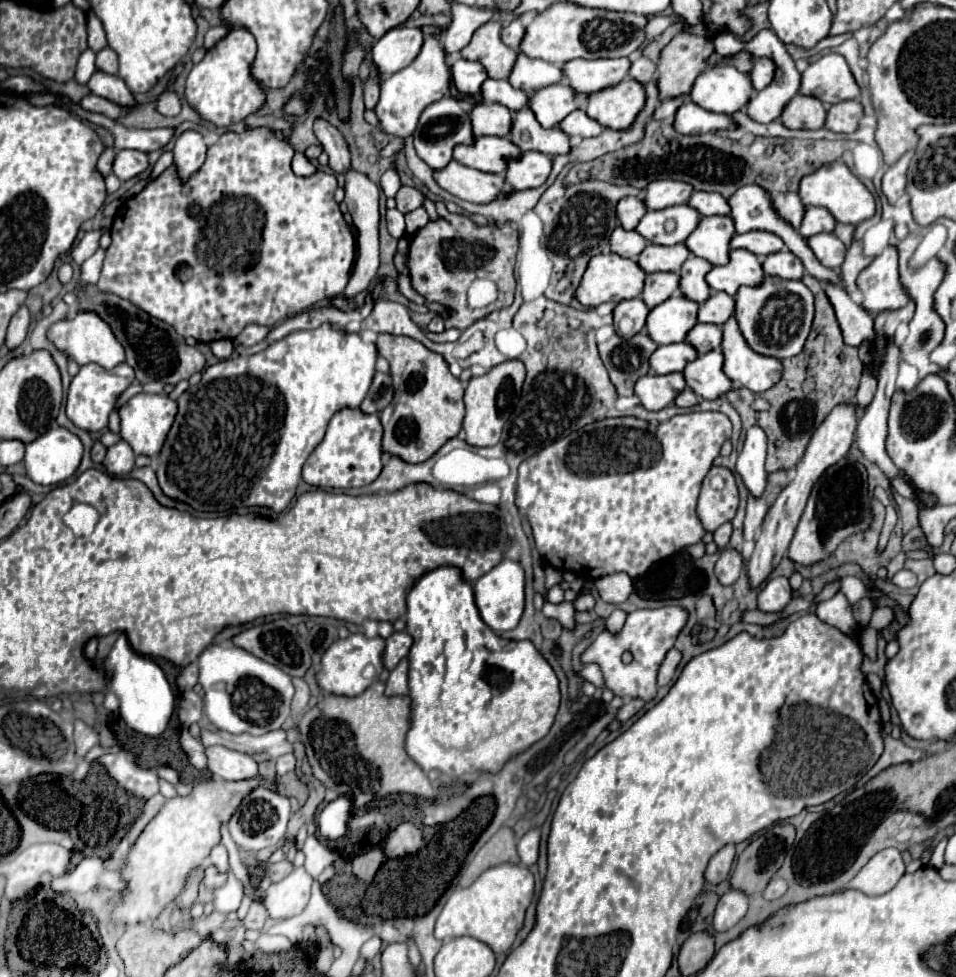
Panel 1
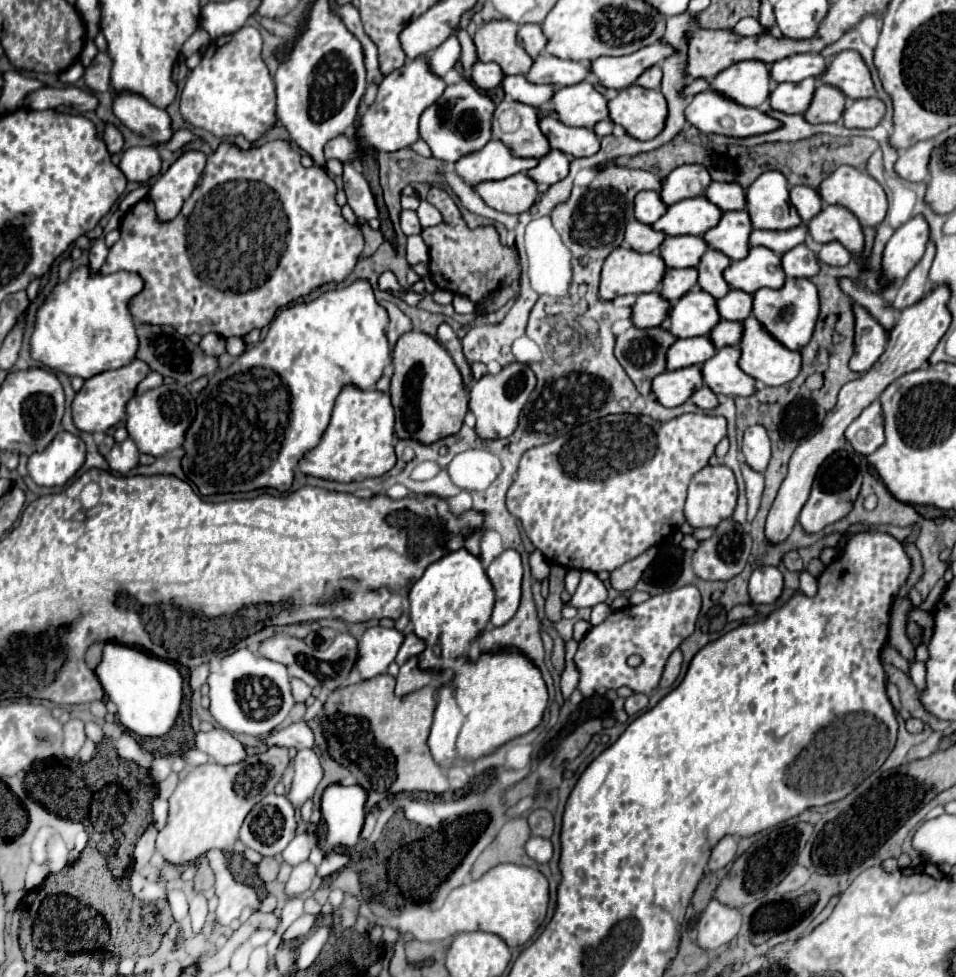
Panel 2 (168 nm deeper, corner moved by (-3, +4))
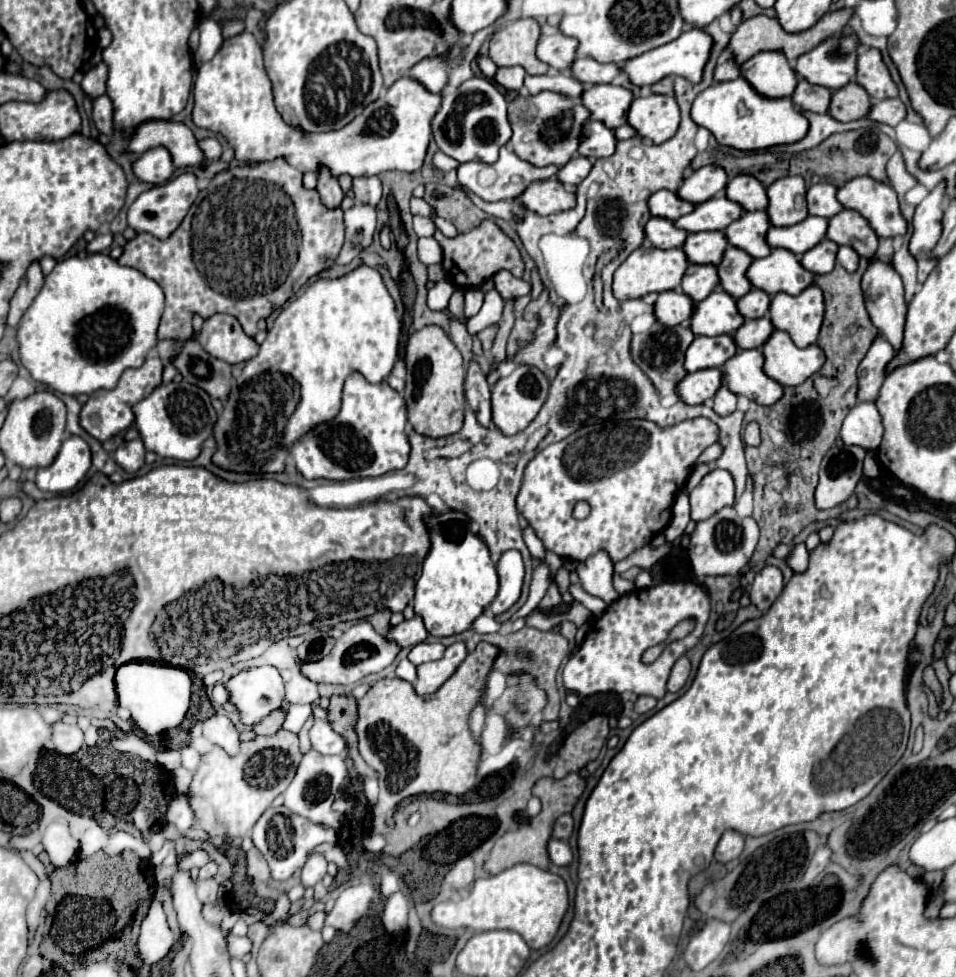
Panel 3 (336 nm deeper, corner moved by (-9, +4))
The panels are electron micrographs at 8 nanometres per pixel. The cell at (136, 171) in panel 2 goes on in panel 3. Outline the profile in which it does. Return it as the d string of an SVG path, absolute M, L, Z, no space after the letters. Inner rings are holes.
M164 147L148 149L138 157L138 161L132 165L134 175L150 185L162 185L166 183L174 173L174 163L170 153Z

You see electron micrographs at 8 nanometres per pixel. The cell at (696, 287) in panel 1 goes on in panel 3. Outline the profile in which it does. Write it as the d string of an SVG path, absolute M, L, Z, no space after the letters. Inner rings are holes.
M738 247L726 249L726 255L724 255L722 263L718 265L718 277L720 277L720 285L724 287L724 291L730 297L738 299L752 289L752 285L748 283L748 279L744 275L750 263L752 263L752 257L746 251L742 251Z

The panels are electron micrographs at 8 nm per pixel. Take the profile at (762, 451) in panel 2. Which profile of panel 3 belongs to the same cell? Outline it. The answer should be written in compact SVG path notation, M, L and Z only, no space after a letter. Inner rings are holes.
M748 423L744 429L744 443L750 447L758 447L760 445L760 429L756 423Z

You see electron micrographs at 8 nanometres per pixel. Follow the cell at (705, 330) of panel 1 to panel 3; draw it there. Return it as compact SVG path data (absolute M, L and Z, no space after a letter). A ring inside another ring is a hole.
M764 315L760 319L746 319L732 337L738 349L756 349L770 337L772 331L774 327L770 323L770 317Z

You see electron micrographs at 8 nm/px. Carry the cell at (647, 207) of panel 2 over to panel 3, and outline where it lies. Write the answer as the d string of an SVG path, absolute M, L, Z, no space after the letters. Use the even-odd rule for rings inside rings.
M656 191L650 199L648 199L648 207L650 207L650 213L654 217L664 217L664 219L678 219L686 213L690 213L694 209L692 203L688 201L682 201L676 193L672 191Z

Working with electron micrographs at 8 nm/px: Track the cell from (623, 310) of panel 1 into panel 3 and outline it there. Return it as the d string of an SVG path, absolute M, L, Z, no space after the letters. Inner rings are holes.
M664 291L654 303L656 321L666 327L676 327L692 315L692 299L682 291Z

